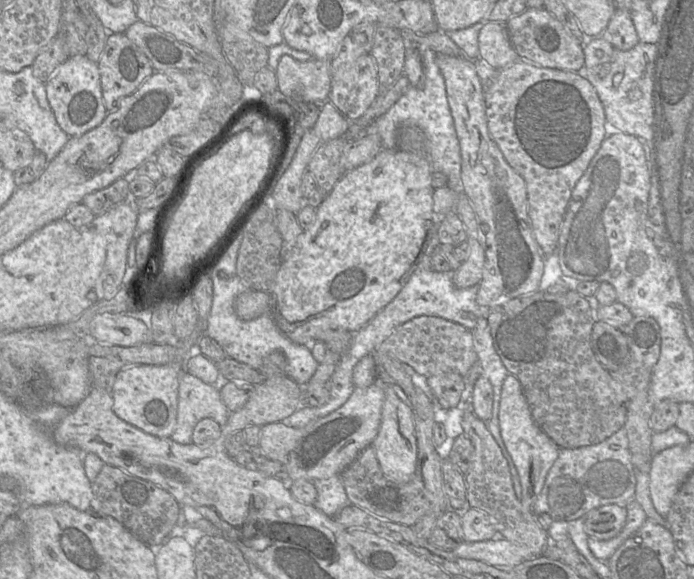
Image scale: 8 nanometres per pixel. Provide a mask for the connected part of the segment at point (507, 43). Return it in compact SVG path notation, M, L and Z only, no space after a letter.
M487 21L478 35L479 58L495 69L519 59L510 40L507 22Z

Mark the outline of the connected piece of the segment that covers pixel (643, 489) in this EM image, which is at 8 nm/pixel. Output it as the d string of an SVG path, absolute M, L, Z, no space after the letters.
M620 428L604 441L580 448L560 448L558 458L550 468L544 486L538 495L532 511L534 514L548 513L557 521L575 521L592 509L608 504L626 506L632 499L636 500L645 511L647 518L667 527L667 520L656 511L651 500L650 476L634 469L631 462L627 432Z

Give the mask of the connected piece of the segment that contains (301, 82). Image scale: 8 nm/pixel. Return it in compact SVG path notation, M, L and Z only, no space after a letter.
M283 55L276 69L278 89L295 100L324 105L332 86L330 60L298 61Z

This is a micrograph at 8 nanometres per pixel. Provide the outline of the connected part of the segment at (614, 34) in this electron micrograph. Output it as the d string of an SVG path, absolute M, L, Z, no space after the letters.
M617 9L601 37L619 50L629 50L639 42L631 14L624 9Z

